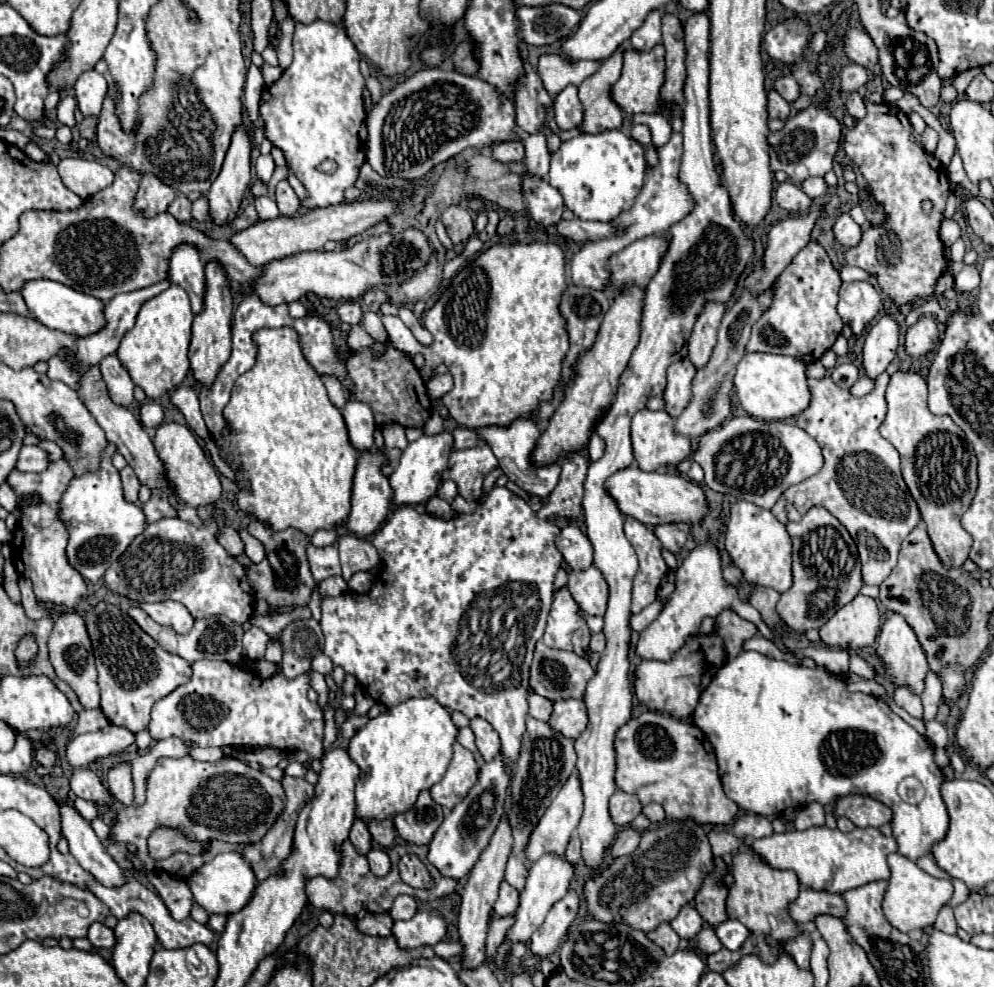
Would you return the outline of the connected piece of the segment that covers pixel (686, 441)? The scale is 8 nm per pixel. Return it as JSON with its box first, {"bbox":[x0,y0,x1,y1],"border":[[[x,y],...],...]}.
{"bbox":[631,411,691,471],"border":[[[637,411],[631,421],[631,441],[635,461],[643,471],[655,471],[661,467],[661,463],[681,463],[691,455],[691,439],[675,433],[675,419],[667,411]]]}

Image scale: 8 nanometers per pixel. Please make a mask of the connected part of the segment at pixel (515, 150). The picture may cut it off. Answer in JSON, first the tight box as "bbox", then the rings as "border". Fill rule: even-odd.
{"bbox":[493,141,525,163],"border":[[[513,141],[513,143],[497,143],[493,147],[493,159],[501,161],[501,163],[521,161],[523,155],[525,155],[525,149],[523,149],[523,143],[519,143],[519,141]]]}

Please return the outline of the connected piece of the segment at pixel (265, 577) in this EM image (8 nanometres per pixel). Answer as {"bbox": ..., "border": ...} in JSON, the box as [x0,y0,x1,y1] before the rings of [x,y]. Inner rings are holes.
{"bbox":[239,521,315,607],"border":[[[251,521],[247,531],[255,539],[259,539],[265,547],[265,559],[261,563],[251,563],[245,555],[239,557],[239,561],[247,569],[247,577],[249,577],[249,583],[253,587],[257,599],[265,599],[273,607],[287,607],[287,605],[305,607],[309,603],[311,591],[315,587],[315,579],[309,571],[307,553],[305,553],[307,545],[309,545],[307,535],[301,533],[299,529],[293,529],[293,527],[289,527],[285,531],[271,531],[257,521]]]}

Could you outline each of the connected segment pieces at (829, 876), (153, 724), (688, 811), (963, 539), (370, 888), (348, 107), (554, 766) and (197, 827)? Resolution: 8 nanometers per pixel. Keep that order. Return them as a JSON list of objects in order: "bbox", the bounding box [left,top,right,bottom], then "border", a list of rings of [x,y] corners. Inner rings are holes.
[{"bbox":[753,825,897,893],"border":[[[821,825],[807,831],[789,831],[783,835],[773,833],[771,837],[753,841],[753,849],[761,857],[765,857],[765,861],[771,863],[775,869],[793,869],[803,887],[841,893],[871,881],[889,879],[887,855],[897,851],[897,843],[893,837],[885,837],[875,827],[843,833],[839,829],[829,829],[827,825]]]},{"bbox":[147,659,323,759],"border":[[[201,659],[191,665],[193,675],[185,685],[179,685],[165,699],[157,701],[151,709],[151,721],[147,725],[155,741],[167,737],[179,737],[187,747],[273,747],[279,751],[307,751],[313,759],[323,755],[323,709],[319,703],[307,699],[311,687],[309,673],[303,673],[295,679],[287,679],[283,673],[277,673],[269,679],[261,679],[257,671],[247,667],[237,667],[225,661]]]},{"bbox":[615,711,739,825],"border":[[[659,711],[641,713],[617,731],[615,751],[617,787],[637,795],[643,805],[653,801],[663,805],[667,819],[691,817],[697,823],[727,825],[737,815],[739,807],[721,787],[715,751],[707,735],[691,721],[681,721]]]},{"bbox":[879,373,977,567],"border":[[[917,373],[891,375],[887,393],[887,415],[879,433],[893,443],[901,455],[903,479],[921,509],[927,533],[945,567],[961,567],[969,555],[971,539],[961,527],[961,515],[967,511],[977,491],[977,457],[973,445],[965,439],[959,425],[947,415],[933,415],[927,407],[927,383]]]},{"bbox":[305,839,457,917],"border":[[[345,839],[339,847],[337,847],[339,855],[341,855],[341,861],[339,861],[339,873],[333,877],[333,879],[327,879],[323,875],[319,877],[313,877],[313,879],[307,879],[305,881],[305,893],[307,893],[307,899],[313,907],[317,909],[323,909],[323,911],[329,911],[333,915],[341,913],[341,915],[347,915],[347,917],[355,917],[361,909],[369,911],[369,913],[389,913],[389,909],[393,907],[393,901],[399,897],[399,895],[413,895],[421,901],[431,901],[431,899],[439,899],[439,897],[445,897],[445,895],[453,895],[457,891],[457,881],[451,879],[451,877],[443,877],[435,865],[427,865],[427,853],[429,853],[429,847],[427,845],[413,845],[413,843],[401,843],[401,845],[395,845],[391,847],[391,871],[389,875],[385,877],[377,877],[371,873],[369,869],[369,863],[367,863],[367,857],[357,853],[357,849],[351,845],[349,839]],[[407,853],[415,853],[421,857],[421,861],[429,867],[431,871],[431,877],[435,881],[435,887],[433,889],[413,889],[409,885],[405,885],[399,877],[399,869],[397,869],[397,861],[401,859],[401,855],[407,855]]]},{"bbox":[259,19,367,209],"border":[[[321,19],[307,25],[297,23],[291,65],[271,87],[261,91],[259,115],[265,125],[265,137],[283,151],[289,173],[307,189],[307,197],[301,199],[305,209],[343,203],[345,189],[357,181],[359,169],[365,163],[367,127],[361,97],[365,77],[359,71],[359,59],[355,45],[339,25]],[[325,159],[337,161],[335,173],[317,169]]]},{"bbox":[509,717,575,853],"border":[[[529,717],[527,731],[521,741],[519,759],[513,769],[513,783],[511,783],[511,813],[509,813],[509,827],[513,833],[513,853],[523,853],[529,841],[531,831],[539,823],[541,815],[549,807],[551,799],[557,797],[557,791],[565,785],[569,775],[575,769],[575,751],[573,739],[563,737],[559,731],[551,729],[549,723]]]},{"bbox":[107,755,285,879],"border":[[[189,755],[179,757],[179,759],[171,759],[171,757],[161,757],[155,765],[155,769],[151,771],[149,779],[147,779],[147,789],[145,789],[145,803],[143,805],[127,805],[123,807],[113,825],[111,825],[111,839],[113,843],[107,845],[107,853],[119,863],[125,865],[127,871],[137,871],[137,875],[147,875],[151,871],[165,871],[173,877],[179,875],[179,879],[187,879],[193,871],[197,871],[207,859],[203,855],[185,855],[185,857],[169,857],[163,861],[155,861],[149,857],[147,853],[147,837],[157,829],[157,827],[171,827],[171,829],[179,829],[183,837],[187,837],[189,841],[199,841],[199,843],[225,843],[225,845],[249,845],[249,843],[259,843],[265,833],[275,825],[275,821],[281,817],[285,809],[285,791],[281,787],[279,781],[263,775],[261,771],[255,771],[251,767],[247,767],[245,763],[241,763],[239,759],[227,757],[223,761],[217,763],[201,763],[191,759]],[[127,845],[135,845],[135,857],[141,859],[143,867],[137,869],[131,861],[129,861],[129,849]]]}]

